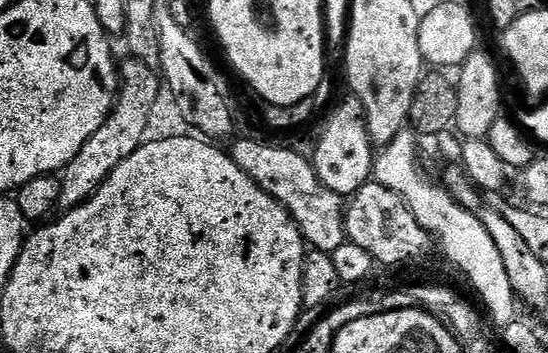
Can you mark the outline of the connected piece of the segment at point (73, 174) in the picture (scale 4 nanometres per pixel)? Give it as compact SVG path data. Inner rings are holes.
M138 62L122 63L119 68L119 91L111 114L91 138L87 138L87 146L75 154L75 158L60 173L61 193L58 209L68 210L86 204L103 186L103 182L113 173L119 162L127 162L135 150L146 143L145 131L149 128L149 119L153 116L153 107L163 92L163 80L154 69Z

